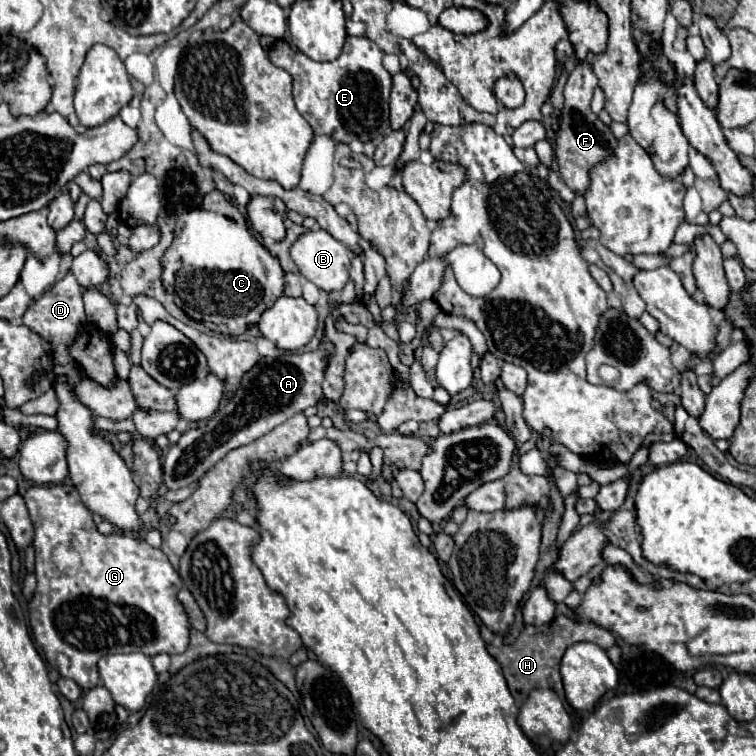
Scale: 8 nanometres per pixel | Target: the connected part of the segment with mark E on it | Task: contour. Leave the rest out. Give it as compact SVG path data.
M347 36L341 56L333 62L315 62L303 52L293 50L285 40L277 40L269 50L271 62L293 76L293 98L295 102L299 102L299 112L303 114L314 133L332 136L339 142L381 142L385 134L391 132L391 76L381 64L383 54L385 52L367 36Z

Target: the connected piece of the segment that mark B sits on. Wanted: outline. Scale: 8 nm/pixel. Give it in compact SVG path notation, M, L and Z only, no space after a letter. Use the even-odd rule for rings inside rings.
M319 228L319 230L307 230L305 234L301 234L297 242L291 246L291 258L297 264L299 272L325 292L341 290L349 280L351 250L343 246L339 240L335 240L327 230Z

